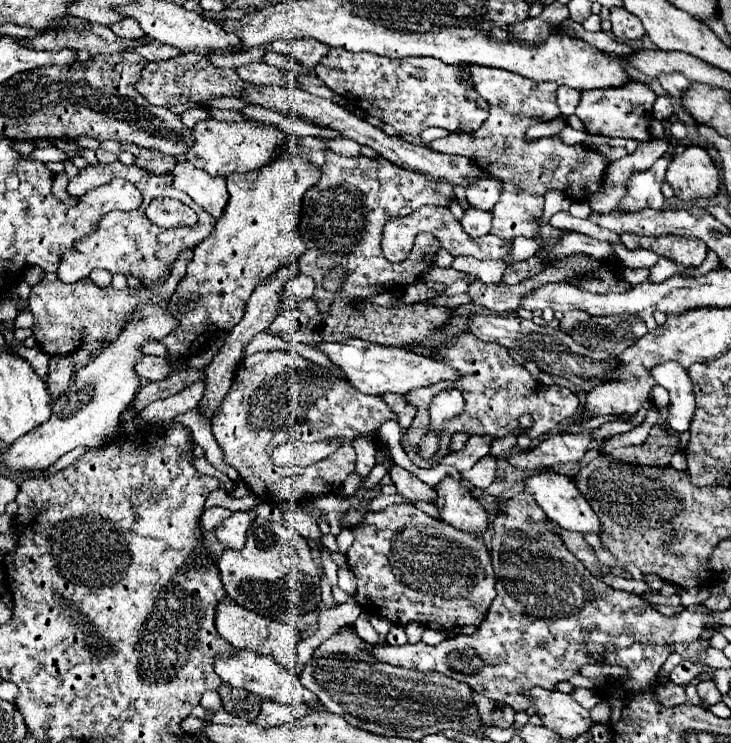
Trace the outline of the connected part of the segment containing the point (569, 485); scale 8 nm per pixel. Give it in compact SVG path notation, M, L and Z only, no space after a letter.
M536 472L528 476L524 482L526 482L526 492L534 496L538 506L546 512L548 520L558 524L560 528L570 530L570 532L580 532L580 534L600 534L602 532L600 518L590 508L590 504L584 500L584 496L580 496L572 478L562 476L562 474L552 474L552 472Z

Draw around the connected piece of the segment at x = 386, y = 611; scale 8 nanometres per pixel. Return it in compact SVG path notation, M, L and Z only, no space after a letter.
M392 504L382 512L366 514L364 522L352 528L352 532L354 544L346 552L346 558L358 584L354 598L366 614L382 616L402 626L418 622L434 630L480 626L490 602L496 596L496 576L482 536L456 532L456 528L444 524L444 520L434 520L416 506L408 504Z

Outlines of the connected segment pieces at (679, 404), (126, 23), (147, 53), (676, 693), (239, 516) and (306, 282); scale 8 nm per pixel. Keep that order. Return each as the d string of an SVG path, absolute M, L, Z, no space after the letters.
M664 362L652 368L654 380L664 386L670 394L668 404L668 426L676 432L686 432L692 424L696 400L692 392L692 382L684 368L676 362Z
M124 18L122 22L112 24L112 26L110 26L110 30L112 30L116 36L126 38L126 40L136 40L136 38L144 36L142 28L140 28L140 26L138 26L138 22L136 22L136 20L132 20L132 18Z
M148 38L148 42L144 42L142 46L138 46L136 52L138 52L140 56L144 56L148 62L170 60L170 58L176 58L176 56L182 54L178 48L172 48L172 46L168 46L168 44L160 44L158 40L150 40L150 38Z
M660 684L656 688L656 694L654 694L656 702L660 702L662 706L666 708L672 708L672 706L678 706L678 704L684 704L686 702L686 692L684 692L684 686L678 686L678 684Z
M250 510L234 512L230 518L226 518L216 528L216 534L218 534L220 542L224 542L224 546L232 548L232 550L244 548L244 544L246 544L246 530L254 522L254 518L256 518L256 514L252 514Z
M298 274L288 280L288 284L282 292L282 298L292 300L292 302L302 302L302 300L312 298L312 294L314 294L314 280L310 276Z

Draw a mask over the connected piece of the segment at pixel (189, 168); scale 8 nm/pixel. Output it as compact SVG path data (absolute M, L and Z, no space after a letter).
M178 162L174 168L174 188L186 192L202 210L220 218L228 204L228 190L224 178L214 178L188 162Z

